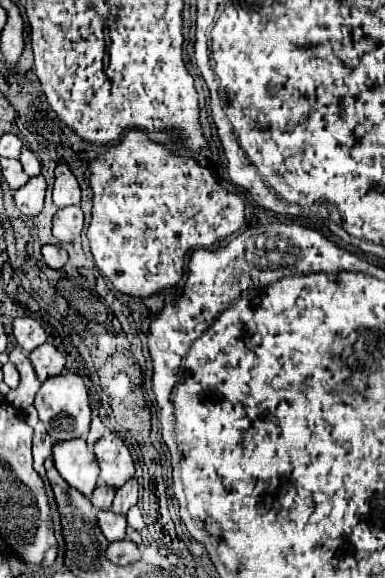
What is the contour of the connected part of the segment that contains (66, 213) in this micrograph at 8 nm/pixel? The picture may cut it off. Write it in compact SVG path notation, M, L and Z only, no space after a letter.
M66 206L56 212L54 222L52 222L52 234L60 242L74 242L80 238L80 232L84 228L84 214L80 206Z

